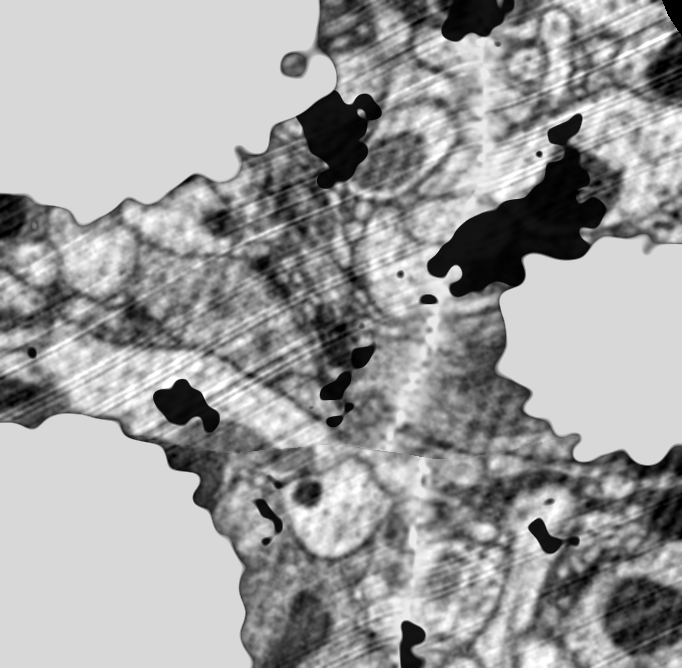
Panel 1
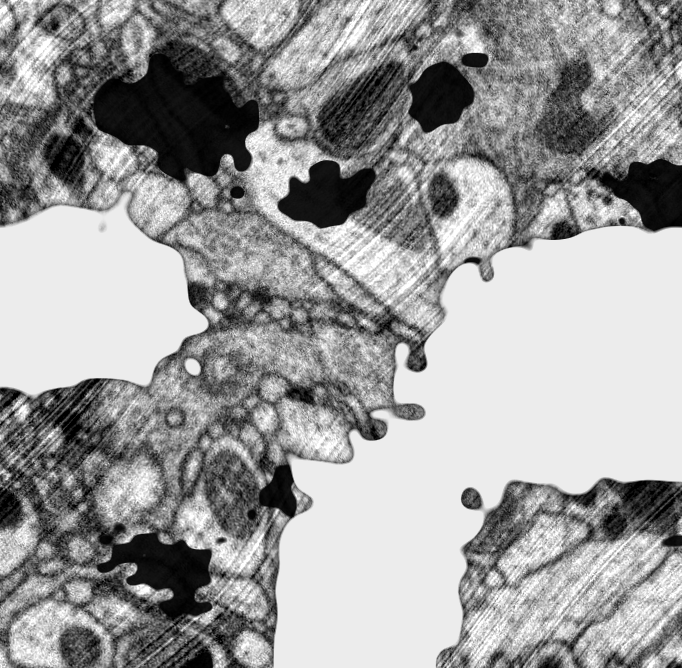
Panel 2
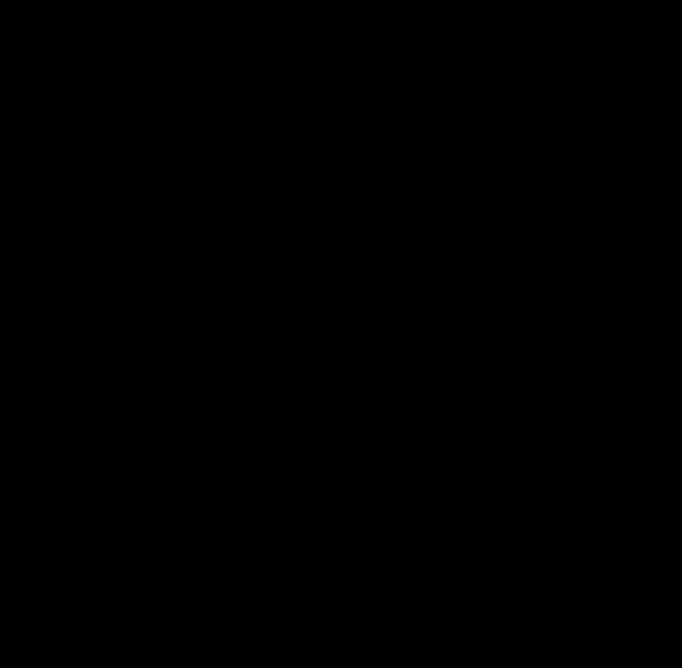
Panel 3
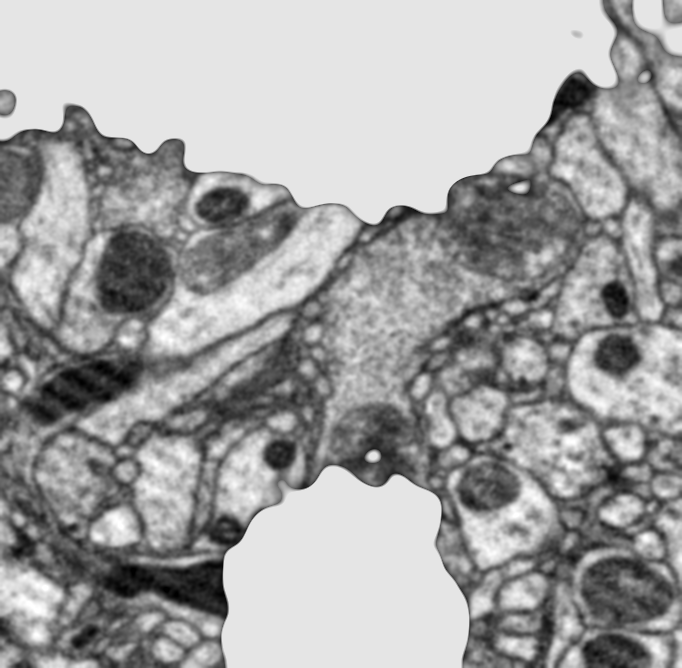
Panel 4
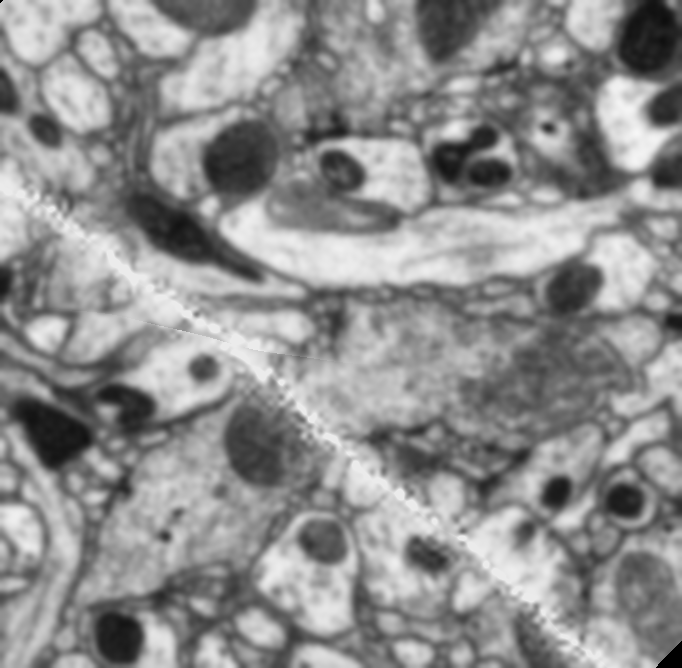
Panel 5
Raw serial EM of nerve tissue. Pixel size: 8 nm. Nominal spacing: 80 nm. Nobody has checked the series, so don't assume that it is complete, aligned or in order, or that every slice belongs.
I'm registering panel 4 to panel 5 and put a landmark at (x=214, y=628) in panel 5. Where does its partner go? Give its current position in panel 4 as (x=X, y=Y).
(x=486, y=622)

